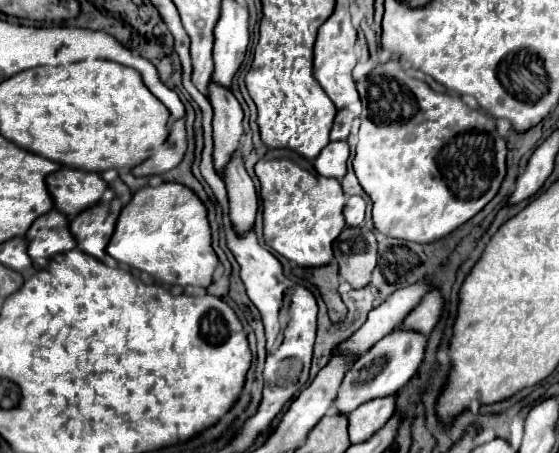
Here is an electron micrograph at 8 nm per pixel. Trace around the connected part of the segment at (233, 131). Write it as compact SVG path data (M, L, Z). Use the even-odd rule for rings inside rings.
M216 82L208 84L208 100L214 108L214 166L218 174L222 174L226 162L240 144L242 108L230 90Z

